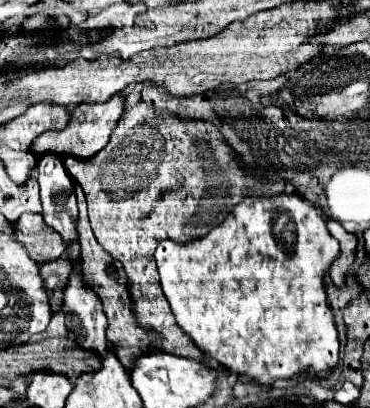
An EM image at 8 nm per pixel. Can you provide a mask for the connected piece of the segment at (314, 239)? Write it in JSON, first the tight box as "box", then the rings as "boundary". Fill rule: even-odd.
{"box":[155,195,339,385],"boundary":[[[277,195],[277,197],[259,197],[259,199],[247,197],[247,199],[243,199],[219,227],[215,227],[209,235],[205,235],[201,239],[193,239],[189,243],[161,241],[155,251],[155,261],[157,261],[157,271],[161,277],[161,287],[163,287],[163,293],[169,301],[169,305],[171,305],[175,321],[181,327],[181,331],[193,341],[193,345],[201,353],[219,361],[219,365],[223,365],[227,371],[231,371],[235,375],[243,375],[245,381],[253,381],[259,385],[273,385],[279,379],[291,381],[301,375],[307,375],[311,379],[315,379],[315,377],[323,379],[339,363],[339,333],[333,323],[333,311],[327,305],[325,277],[323,277],[325,271],[329,269],[329,265],[337,259],[337,255],[339,255],[339,243],[327,231],[325,219],[323,219],[323,215],[319,215],[319,209],[313,203],[309,203],[297,195]],[[273,211],[281,217],[273,219]]]}

